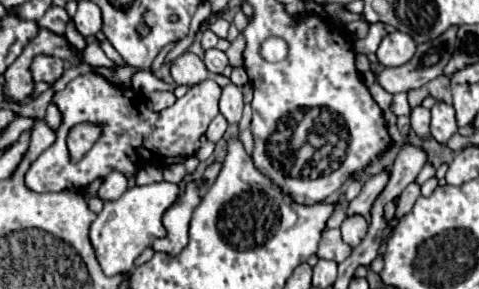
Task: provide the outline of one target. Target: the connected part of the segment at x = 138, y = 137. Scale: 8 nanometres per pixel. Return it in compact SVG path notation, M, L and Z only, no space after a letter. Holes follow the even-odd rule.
M97 72L81 74L71 84L53 96L53 102L59 106L63 114L63 124L57 130L57 139L51 148L51 154L57 154L57 162L53 162L53 178L51 190L83 190L97 178L105 178L109 172L119 170L127 178L137 168L139 160L153 162L157 166L171 164L175 160L183 160L185 156L195 154L199 148L199 138L205 134L209 122L217 116L221 88L213 80L205 80L193 86L183 98L179 98L171 108L163 112L151 112L143 98L133 90L117 88L109 80L105 80ZM81 120L109 120L109 128L103 128L99 140L79 162L71 162L67 149L67 132L77 126ZM65 156L65 164L61 162Z

